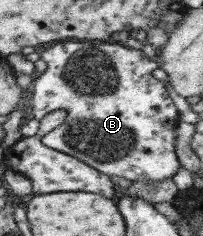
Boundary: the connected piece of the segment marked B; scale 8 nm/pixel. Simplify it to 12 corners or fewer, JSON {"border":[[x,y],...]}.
{"border":[[114,41],[42,51],[41,137],[107,176],[172,179],[159,67]]}

